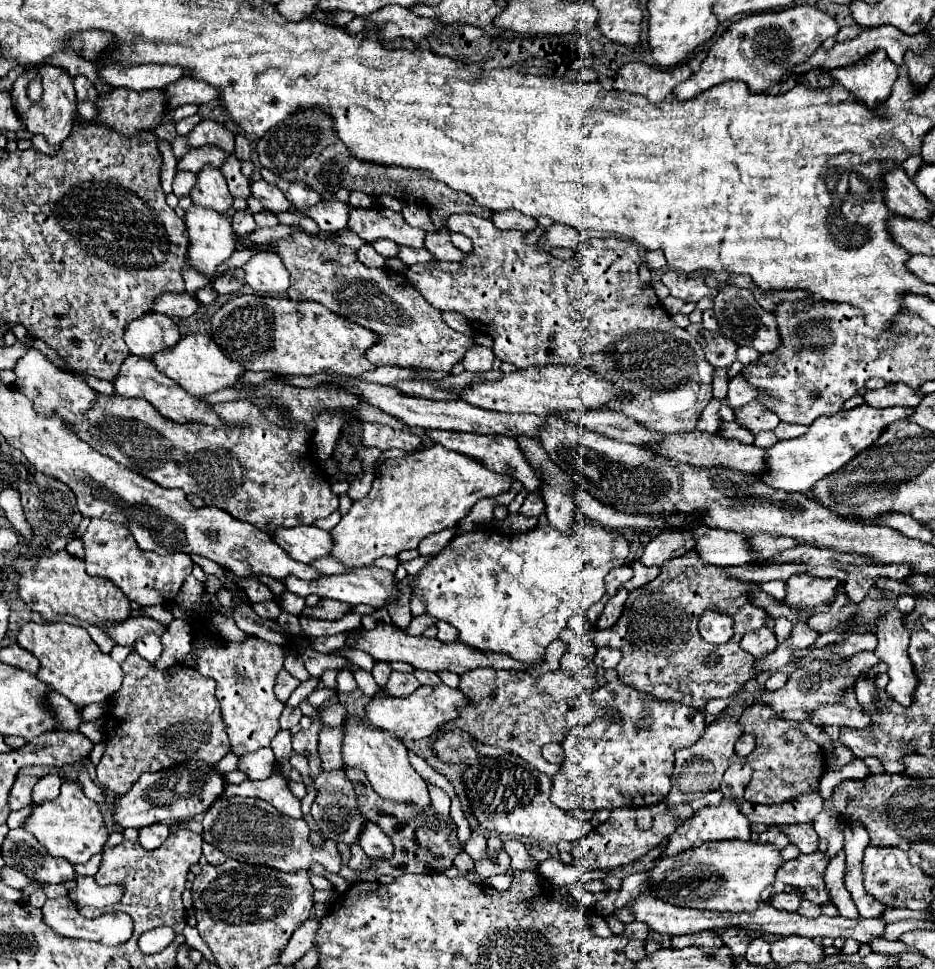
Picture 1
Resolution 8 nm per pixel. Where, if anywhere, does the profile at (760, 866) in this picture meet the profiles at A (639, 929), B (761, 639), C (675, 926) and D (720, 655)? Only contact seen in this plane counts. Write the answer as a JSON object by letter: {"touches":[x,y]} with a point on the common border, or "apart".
{"A":"apart","B":"apart","C":{"touches":[676,904]},"D":"apart"}

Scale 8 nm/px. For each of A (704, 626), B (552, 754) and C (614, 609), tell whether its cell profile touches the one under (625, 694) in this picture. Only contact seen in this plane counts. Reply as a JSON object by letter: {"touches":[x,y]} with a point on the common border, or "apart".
{"A":"apart","B":{"touches":[564,753]},"C":"apart"}

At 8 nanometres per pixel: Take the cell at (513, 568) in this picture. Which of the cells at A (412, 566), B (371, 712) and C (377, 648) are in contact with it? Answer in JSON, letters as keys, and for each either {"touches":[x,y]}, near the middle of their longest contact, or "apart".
{"A":{"touches":[424,565]},"B":"apart","C":{"touches":[493,651]}}

